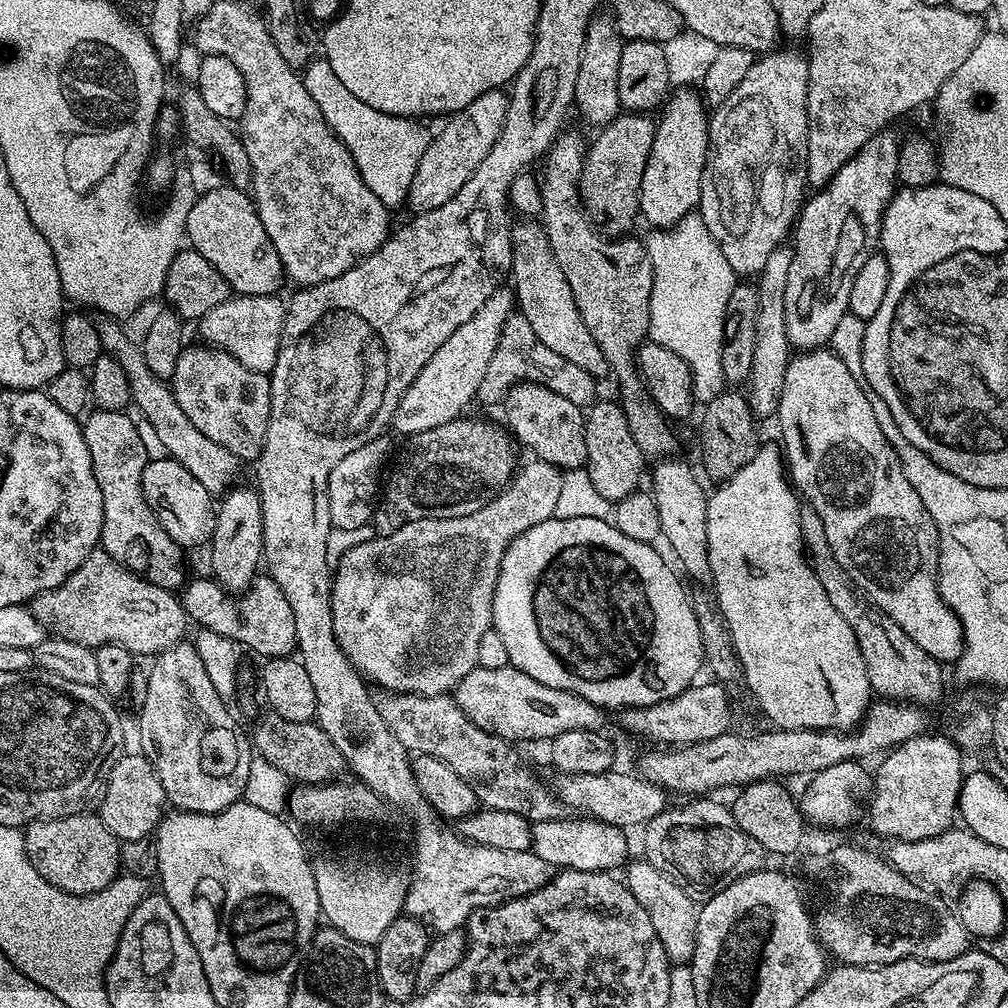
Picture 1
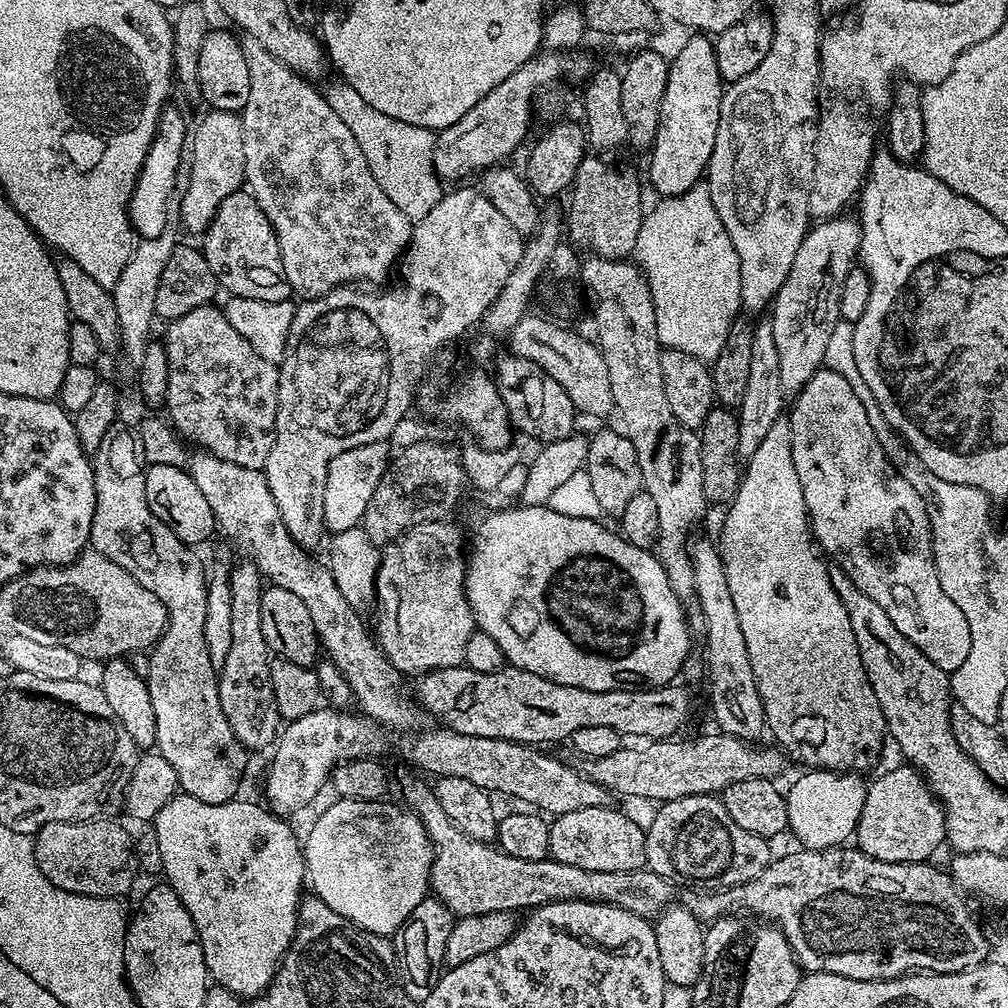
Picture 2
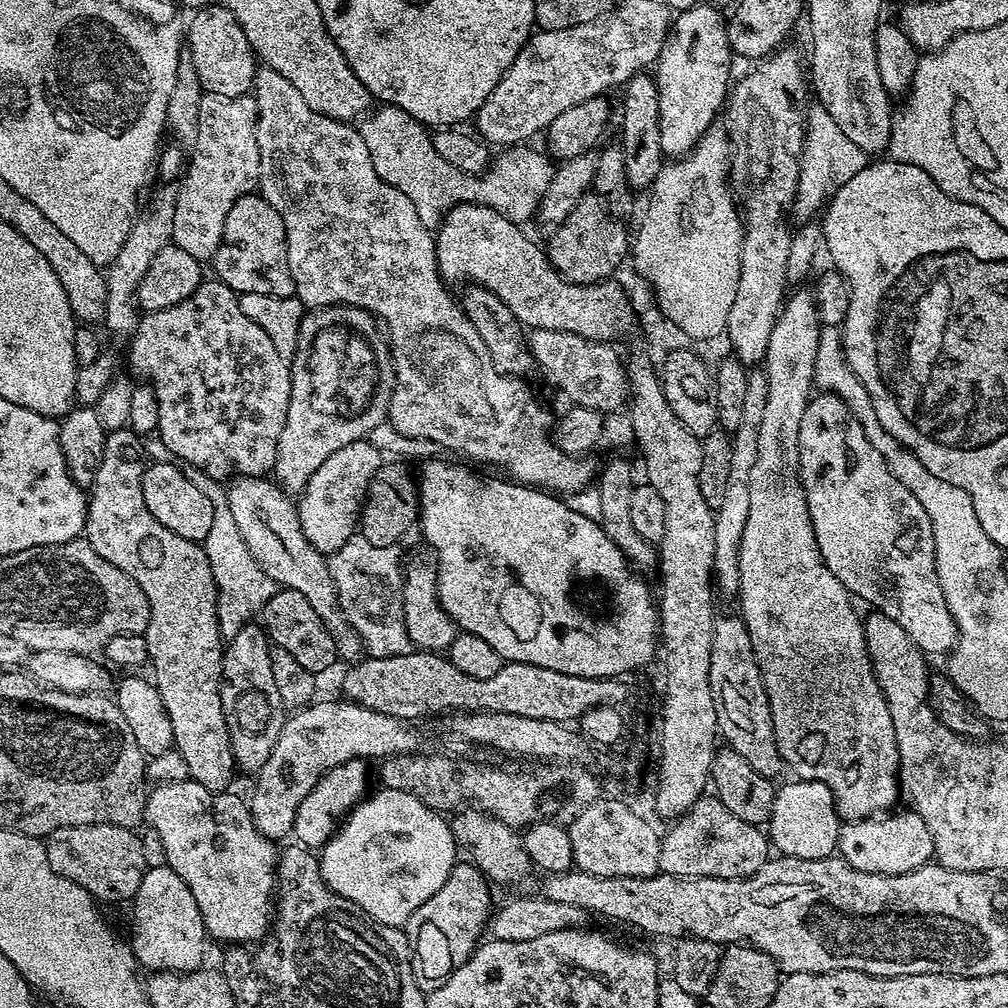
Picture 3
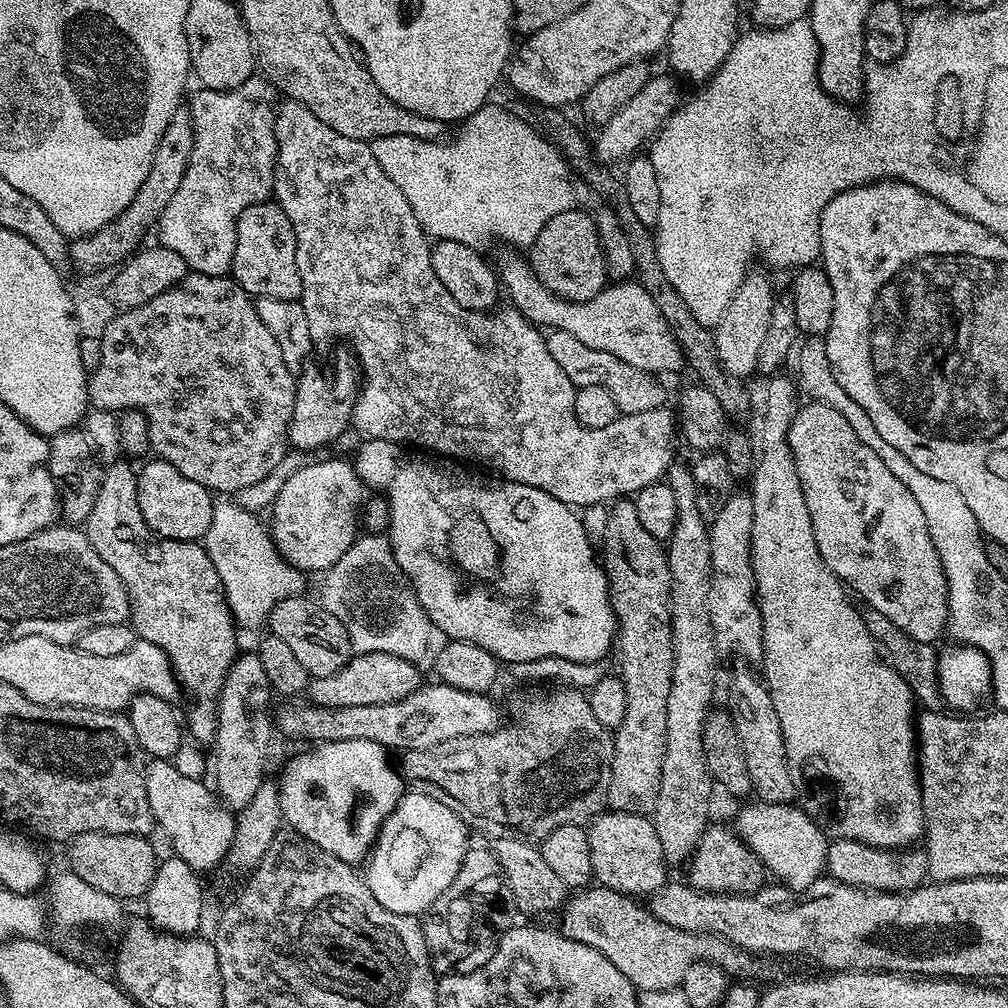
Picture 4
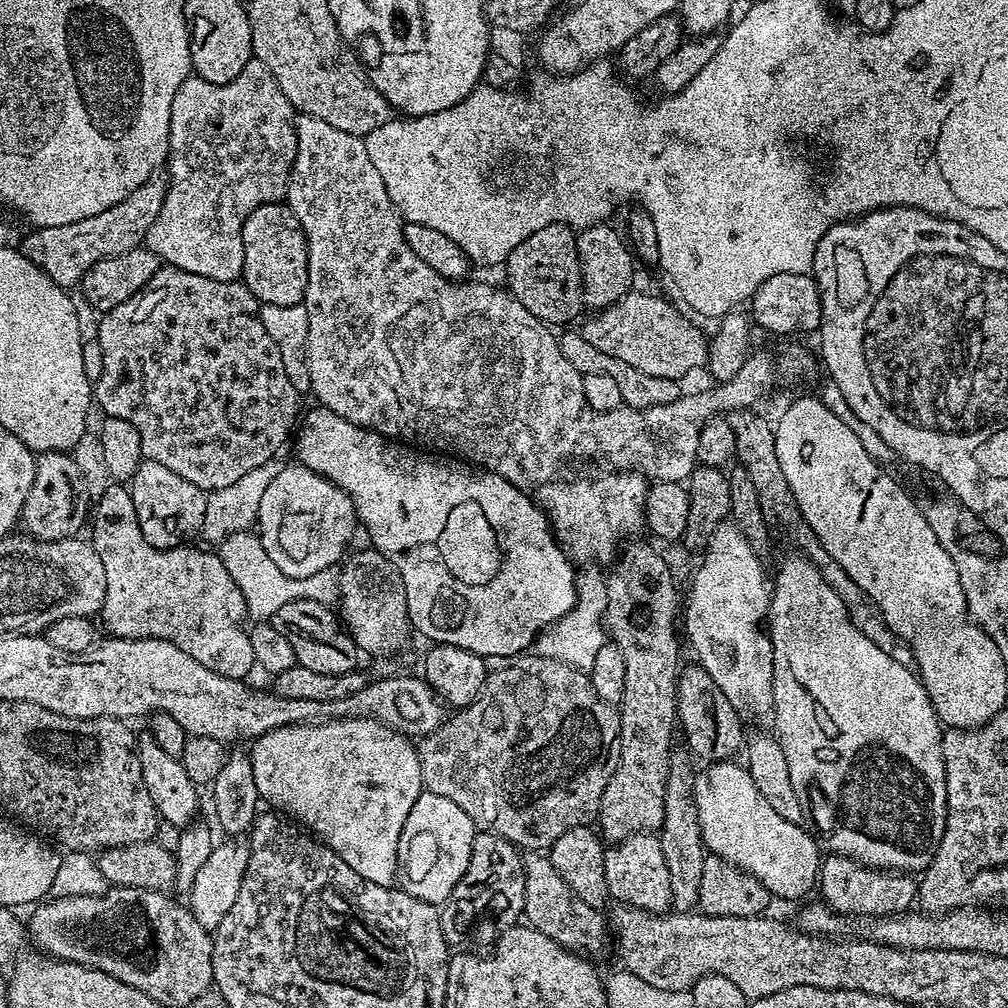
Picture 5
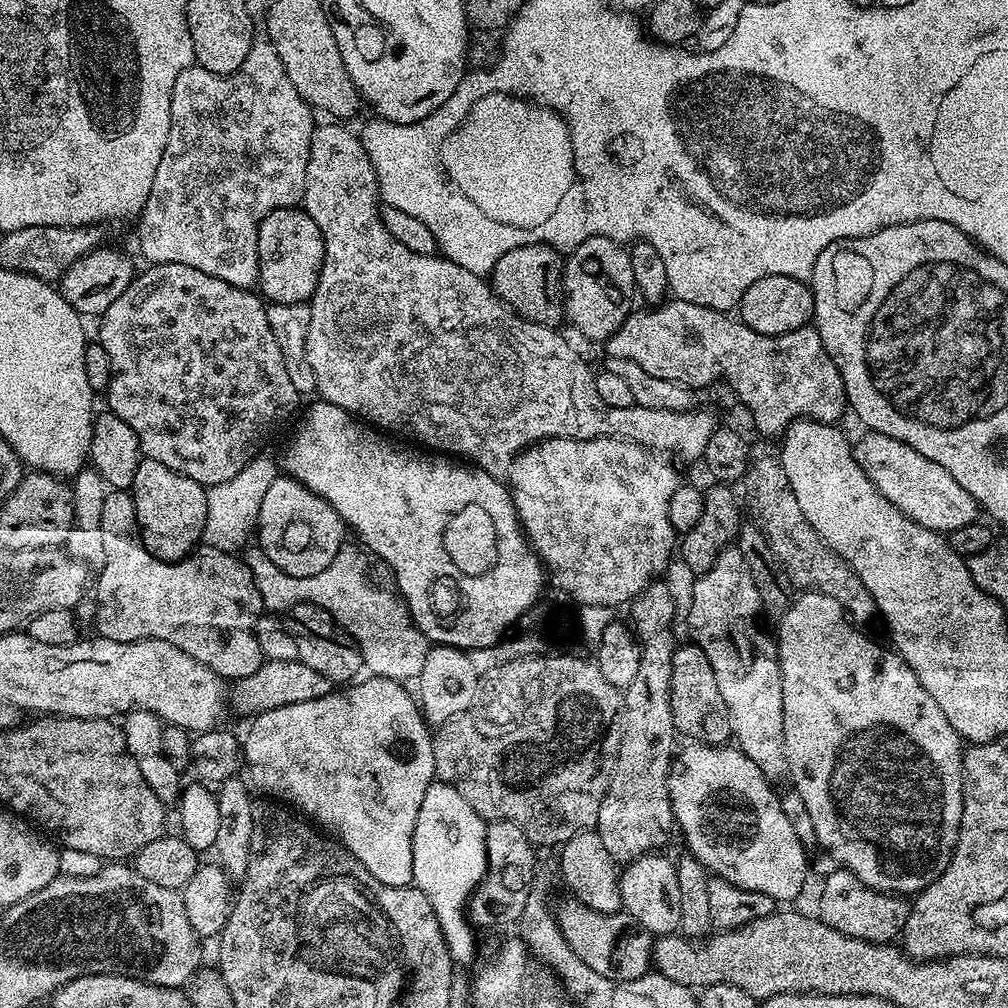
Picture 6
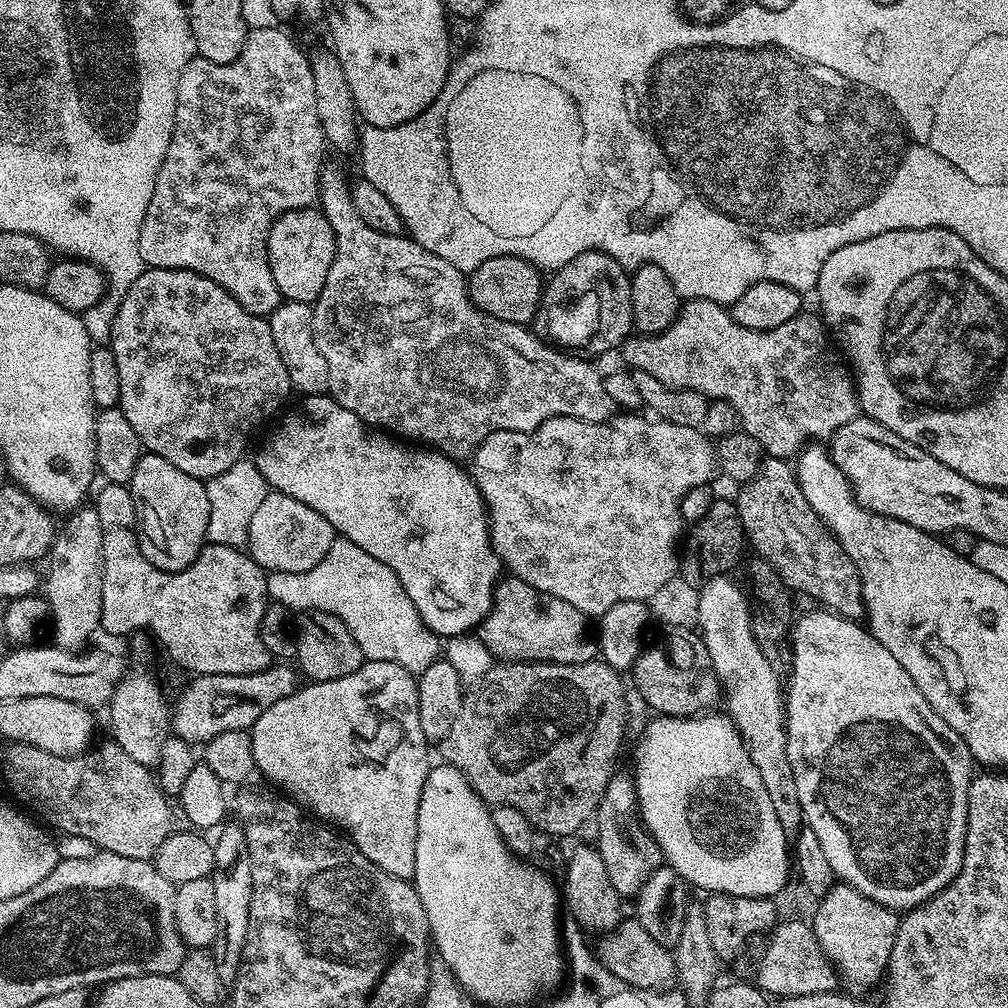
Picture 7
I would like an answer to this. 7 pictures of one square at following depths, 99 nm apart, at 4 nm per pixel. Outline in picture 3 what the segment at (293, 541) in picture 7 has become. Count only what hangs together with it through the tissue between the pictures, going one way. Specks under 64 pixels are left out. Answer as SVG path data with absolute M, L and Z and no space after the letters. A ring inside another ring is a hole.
M371 439L350 442L342 450L336 450L322 462L310 478L298 500L302 534L310 546L318 551L331 554L338 551L353 533L357 531L360 509L364 506L364 496L376 471L382 467L380 452L372 445Z

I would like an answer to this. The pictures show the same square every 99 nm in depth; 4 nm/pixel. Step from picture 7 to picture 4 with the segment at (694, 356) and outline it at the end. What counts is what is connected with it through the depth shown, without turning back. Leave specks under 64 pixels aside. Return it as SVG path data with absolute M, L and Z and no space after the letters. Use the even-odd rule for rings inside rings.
M523 255L508 256L498 264L498 279L506 296L512 299L511 307L517 308L531 324L571 334L578 342L590 346L590 350L614 354L614 358L626 362L626 366L638 366L638 370L661 374L685 367L671 326L639 282L612 282L586 302L569 302L540 285Z

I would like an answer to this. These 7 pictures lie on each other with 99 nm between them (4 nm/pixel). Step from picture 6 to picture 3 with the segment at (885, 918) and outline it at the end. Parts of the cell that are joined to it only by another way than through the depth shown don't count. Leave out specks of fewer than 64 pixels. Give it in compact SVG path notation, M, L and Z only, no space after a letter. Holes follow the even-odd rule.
M914 810L900 811L893 811L887 818L850 820L841 823L840 837L836 843L838 855L858 870L887 876L906 874L929 863L935 857L936 851L926 822L922 822L922 818Z

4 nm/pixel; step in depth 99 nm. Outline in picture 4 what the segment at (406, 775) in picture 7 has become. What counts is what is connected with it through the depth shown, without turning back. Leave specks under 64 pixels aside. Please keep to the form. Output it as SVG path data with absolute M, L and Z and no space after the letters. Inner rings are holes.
M325 740L309 752L300 752L284 768L278 779L280 789L280 814L293 833L305 836L314 846L334 854L342 862L356 866L372 851L380 827L398 806L406 785L395 763L388 761L389 749L369 740Z

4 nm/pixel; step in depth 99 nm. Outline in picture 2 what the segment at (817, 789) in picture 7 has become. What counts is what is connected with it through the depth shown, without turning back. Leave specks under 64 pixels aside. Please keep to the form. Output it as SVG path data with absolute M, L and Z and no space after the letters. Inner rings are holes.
M839 214L832 217L831 220L822 220L813 223L809 227L808 232L802 238L802 246L798 246L798 254L794 254L794 266L790 270L790 274L786 274L786 282L782 282L782 286L778 290L776 299L770 305L770 319L774 326L774 342L778 349L778 372L782 377L782 386L785 393L795 394L801 392L806 386L806 382L810 382L810 378L814 378L814 374L820 371L824 355L826 354L826 345L830 338L830 334L834 331L834 326L840 321L840 295L842 294L842 286L846 282L846 278L850 274L850 270L854 267L858 260L858 253L860 251L860 221L848 217L848 214ZM787 419L776 420L774 426L770 426L770 431L767 432L766 438L762 438L758 450L754 450L752 457L746 461L746 467L740 477L740 488L736 491L736 496L731 504L727 505L725 512L728 513L724 516L724 529L720 532L718 547L725 564L727 585L730 586L731 597L734 598L735 609L738 612L738 623L742 626L742 635L746 640L754 682L757 683L758 694L761 695L767 731L769 733L772 731L773 738L777 740L773 741L791 759L793 756L794 759L801 760L809 769L830 772L864 770L860 768L866 767L879 754L880 747L883 746L884 740L886 741L884 715L878 706L878 698L874 698L874 690L870 686L866 670L860 665L858 642L854 638L854 626L850 626L850 614L846 614L846 606L842 606L842 598L838 598L838 594L830 582L829 565L814 543L808 522L808 507L802 494L802 482L798 478L798 470L794 470L792 425Z

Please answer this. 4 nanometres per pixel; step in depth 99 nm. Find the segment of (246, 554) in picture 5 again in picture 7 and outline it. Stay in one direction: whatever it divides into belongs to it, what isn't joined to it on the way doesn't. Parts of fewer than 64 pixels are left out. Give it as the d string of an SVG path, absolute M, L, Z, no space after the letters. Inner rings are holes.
M337 537L331 544L329 553L322 558L322 562L318 562L318 566L314 566L314 570L269 572L267 577L269 601L278 603L296 614L310 610L322 610L334 614L347 626L350 634L354 634L354 642L358 642L365 660L394 662L408 672L419 674L441 655L441 637L431 632L422 622L414 602L410 602L410 594L402 590L402 582L398 582L396 575L385 564L366 554L366 550L362 550L349 539Z

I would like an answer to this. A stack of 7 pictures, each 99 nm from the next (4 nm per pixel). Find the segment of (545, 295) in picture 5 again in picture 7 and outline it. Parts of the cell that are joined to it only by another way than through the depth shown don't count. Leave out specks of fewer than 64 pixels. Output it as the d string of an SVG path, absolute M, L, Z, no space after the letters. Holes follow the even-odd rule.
M499 256L482 262L474 271L467 273L468 296L478 310L490 314L494 318L502 318L502 322L514 322L525 326L531 325L540 308L541 269L534 267L520 256Z

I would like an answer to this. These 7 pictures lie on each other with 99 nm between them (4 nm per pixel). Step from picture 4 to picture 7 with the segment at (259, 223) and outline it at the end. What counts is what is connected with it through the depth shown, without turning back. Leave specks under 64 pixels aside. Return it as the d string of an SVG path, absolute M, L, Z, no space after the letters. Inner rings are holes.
M309 206L282 214L270 226L268 235L268 261L270 274L284 300L315 304L326 286L330 262L334 262L334 230L326 222L319 207Z

